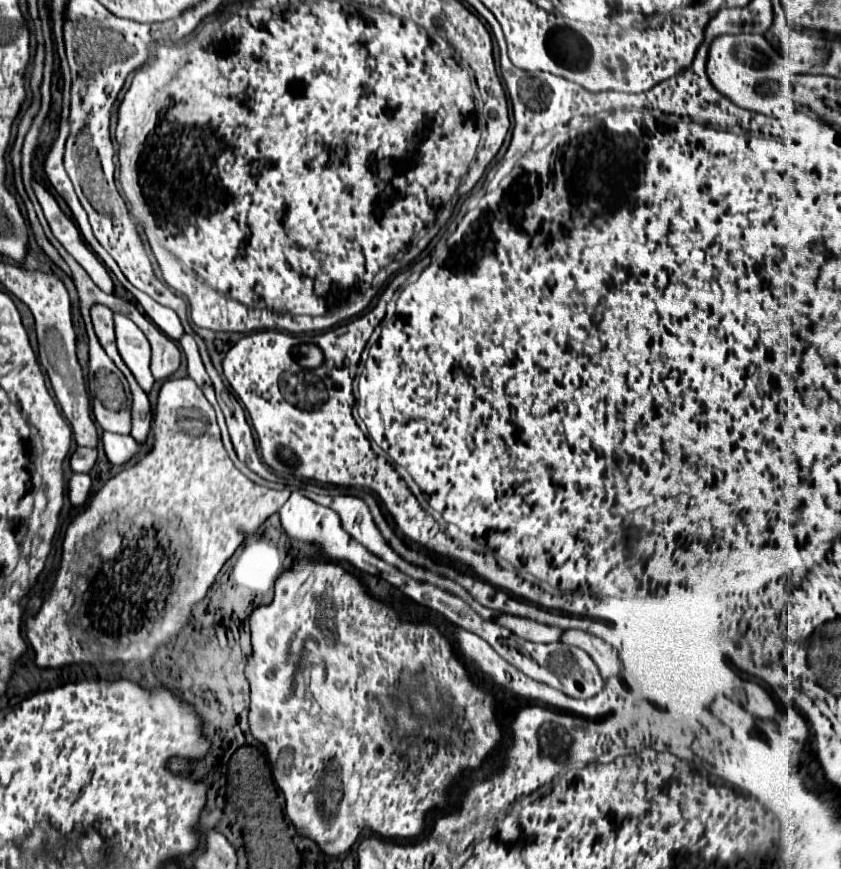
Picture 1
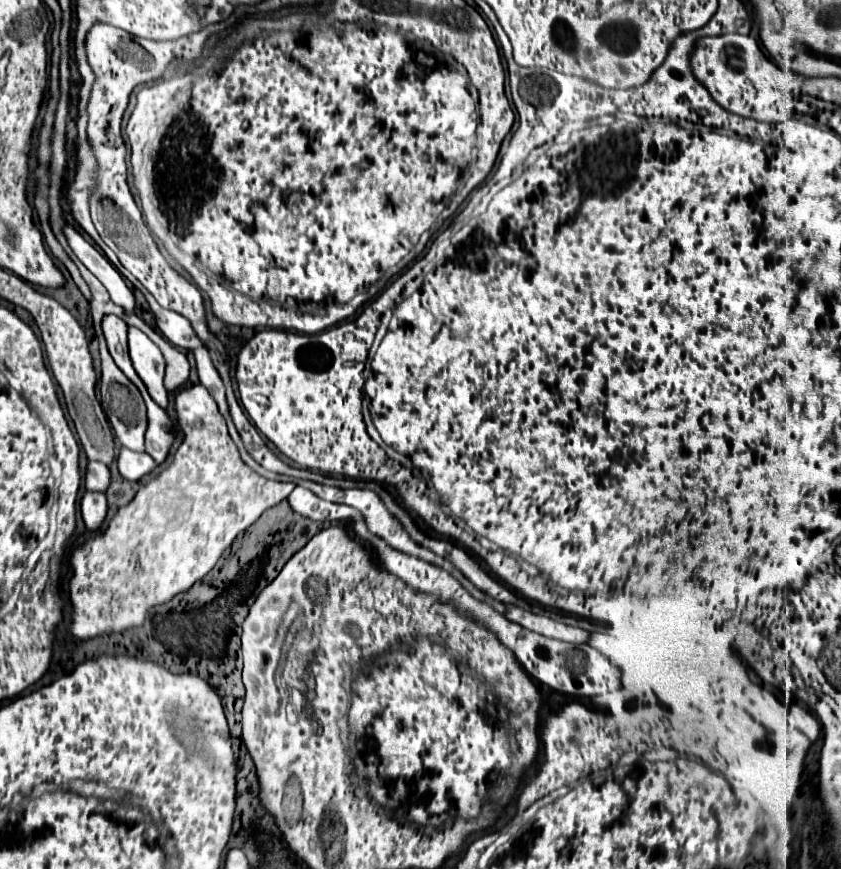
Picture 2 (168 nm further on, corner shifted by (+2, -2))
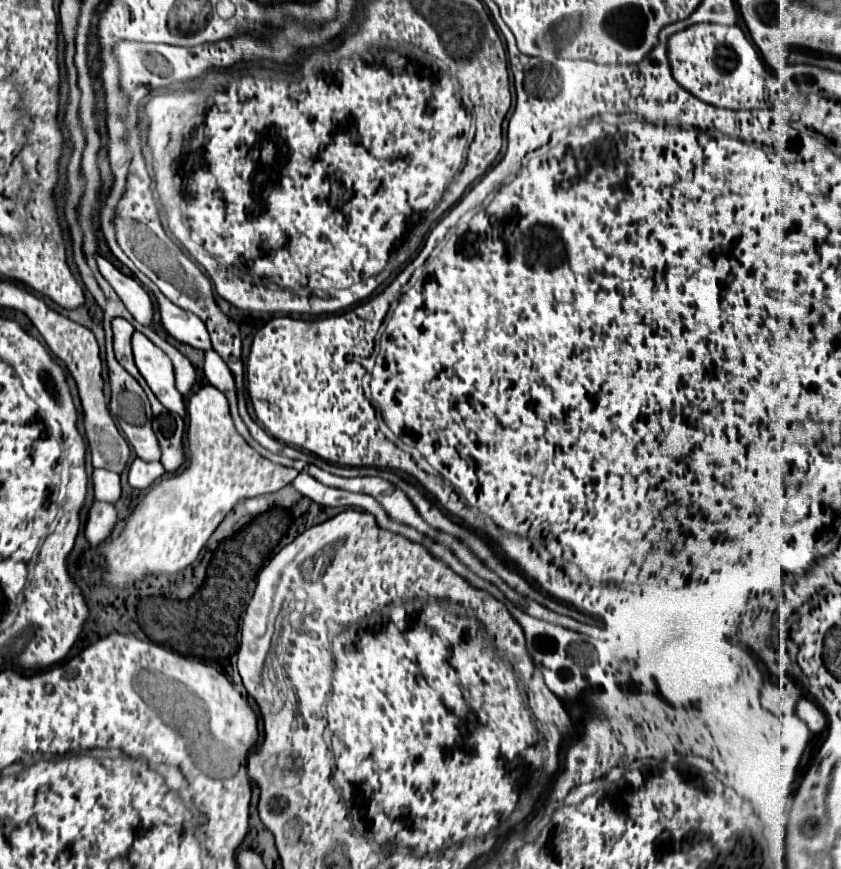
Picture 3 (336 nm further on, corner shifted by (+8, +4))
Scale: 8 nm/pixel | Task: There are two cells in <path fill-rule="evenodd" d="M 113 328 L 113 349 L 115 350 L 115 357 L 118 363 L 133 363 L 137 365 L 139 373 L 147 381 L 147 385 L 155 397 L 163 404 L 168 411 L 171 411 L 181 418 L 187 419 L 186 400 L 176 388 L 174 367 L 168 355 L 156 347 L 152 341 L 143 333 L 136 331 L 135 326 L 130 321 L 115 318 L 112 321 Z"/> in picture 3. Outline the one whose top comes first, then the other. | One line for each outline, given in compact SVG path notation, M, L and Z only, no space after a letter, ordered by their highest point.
M115 318L112 321L113 349L118 363L133 363L132 336L135 326L130 321Z
M136 330L132 350L136 367L155 397L168 411L187 419L187 397L176 388L174 367L168 355Z

